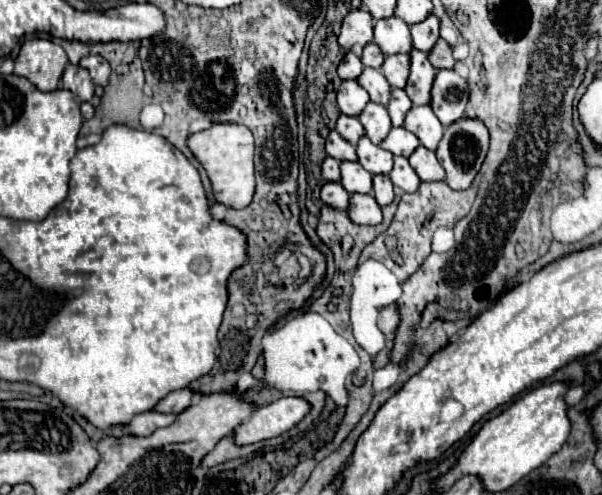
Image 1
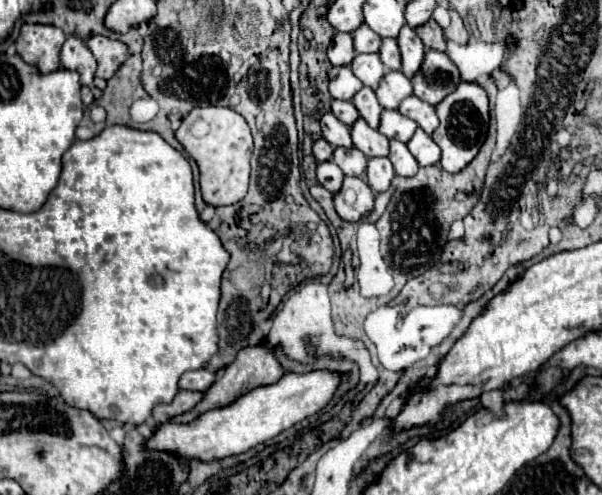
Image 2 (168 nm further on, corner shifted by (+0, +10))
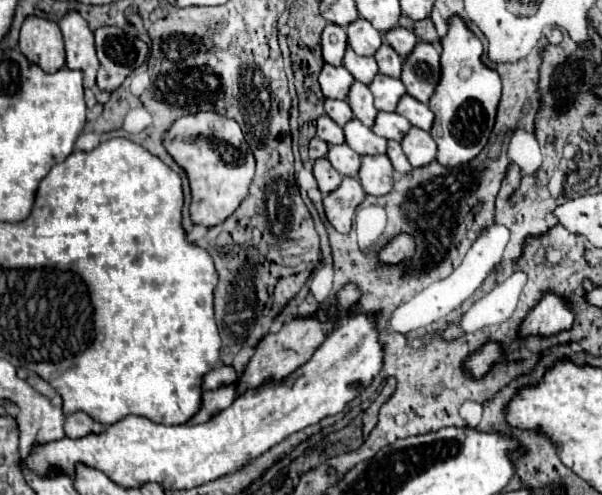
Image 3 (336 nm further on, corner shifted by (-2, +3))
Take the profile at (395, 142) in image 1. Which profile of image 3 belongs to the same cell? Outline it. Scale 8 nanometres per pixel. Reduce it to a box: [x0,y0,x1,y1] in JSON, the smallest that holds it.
[373,111,411,141]

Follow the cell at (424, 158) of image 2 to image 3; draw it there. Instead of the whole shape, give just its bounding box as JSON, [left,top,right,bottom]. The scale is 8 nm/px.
[401,127,437,167]

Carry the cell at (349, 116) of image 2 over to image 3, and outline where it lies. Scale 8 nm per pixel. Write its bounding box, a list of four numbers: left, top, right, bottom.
[325,99,353,125]

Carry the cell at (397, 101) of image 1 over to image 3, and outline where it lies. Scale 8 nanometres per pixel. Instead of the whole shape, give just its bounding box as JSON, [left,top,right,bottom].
[369,73,405,111]

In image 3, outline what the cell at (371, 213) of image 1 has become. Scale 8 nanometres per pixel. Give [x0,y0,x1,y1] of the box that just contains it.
[323,177,365,233]

